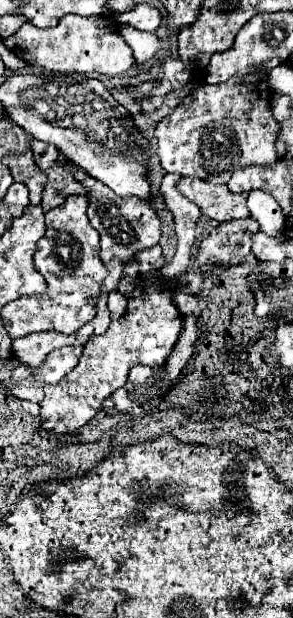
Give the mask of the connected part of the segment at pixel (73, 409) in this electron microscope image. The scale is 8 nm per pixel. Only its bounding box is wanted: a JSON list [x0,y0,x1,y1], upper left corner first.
[40,259,186,433]

